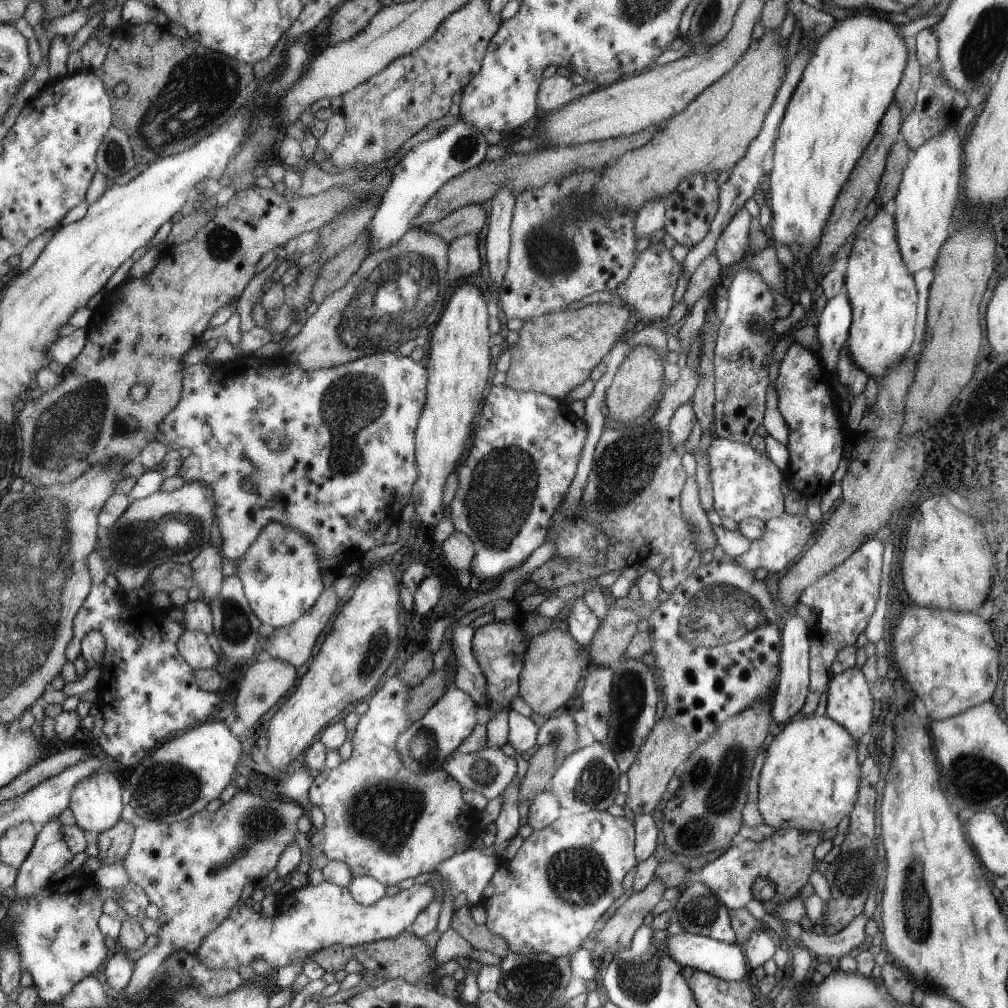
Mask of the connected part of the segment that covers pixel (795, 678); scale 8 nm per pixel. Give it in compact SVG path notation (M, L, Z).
M793 615L789 620L784 622L782 630L782 654L779 661L779 678L778 686L771 694L770 718L775 722L785 722L789 720L801 706L803 700L806 700L807 694L807 676L810 676L810 670L807 670L807 626L803 622L801 615Z

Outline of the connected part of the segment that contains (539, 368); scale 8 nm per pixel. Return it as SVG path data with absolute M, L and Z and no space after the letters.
M596 298L567 307L565 310L549 311L544 315L528 318L518 330L517 342L508 346L511 357L503 384L516 391L533 391L563 400L574 386L589 379L589 372L601 362L609 348L615 344L615 340L621 336L627 316L629 310L618 306L615 301Z

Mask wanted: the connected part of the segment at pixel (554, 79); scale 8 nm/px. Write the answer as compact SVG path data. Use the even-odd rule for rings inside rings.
M557 72L542 80L541 84L537 86L536 108L548 114L580 97L581 94L587 94L599 87L599 84L587 81L584 81L581 86L575 85L569 78Z

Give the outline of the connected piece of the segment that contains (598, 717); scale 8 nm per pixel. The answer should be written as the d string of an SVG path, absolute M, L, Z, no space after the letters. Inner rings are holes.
M589 666L579 694L586 714L586 727L595 741L603 742L608 733L612 667Z

